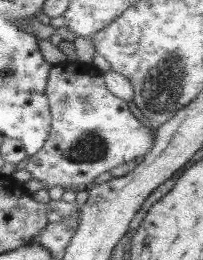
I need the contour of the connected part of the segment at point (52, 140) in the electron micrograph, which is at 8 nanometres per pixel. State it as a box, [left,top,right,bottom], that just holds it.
[26,62,156,189]

